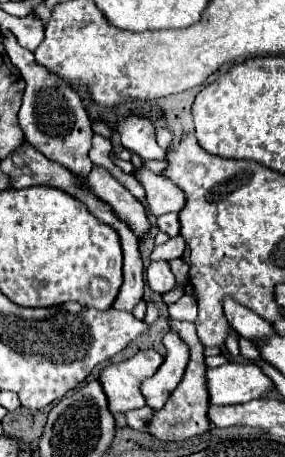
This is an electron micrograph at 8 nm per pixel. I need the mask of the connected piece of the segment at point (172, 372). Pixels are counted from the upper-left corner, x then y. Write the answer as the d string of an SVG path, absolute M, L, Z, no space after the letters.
M168 331L164 335L164 347L168 349L164 363L160 365L156 375L152 375L152 379L146 379L142 383L146 405L154 409L164 407L170 393L182 381L186 365L190 361L190 347L180 339L176 331Z

